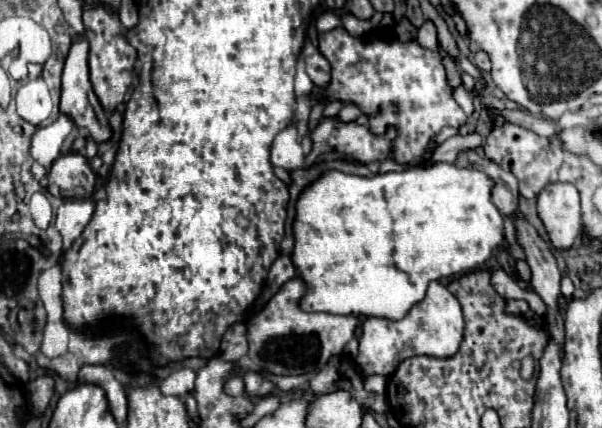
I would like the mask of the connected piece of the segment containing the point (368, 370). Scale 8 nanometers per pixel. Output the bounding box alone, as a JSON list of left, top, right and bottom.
[355,282,465,376]

